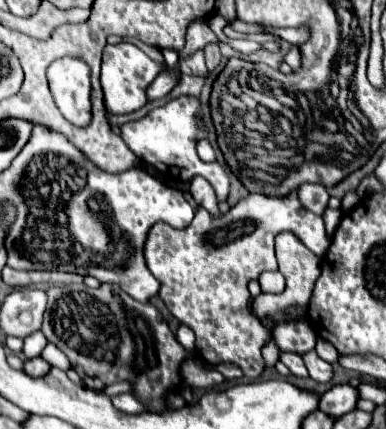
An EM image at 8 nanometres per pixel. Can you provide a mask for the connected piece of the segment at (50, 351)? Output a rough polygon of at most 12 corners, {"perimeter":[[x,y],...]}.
{"perimeter":[[48,344],[42,358],[60,370],[68,370],[66,354],[58,346]]}

